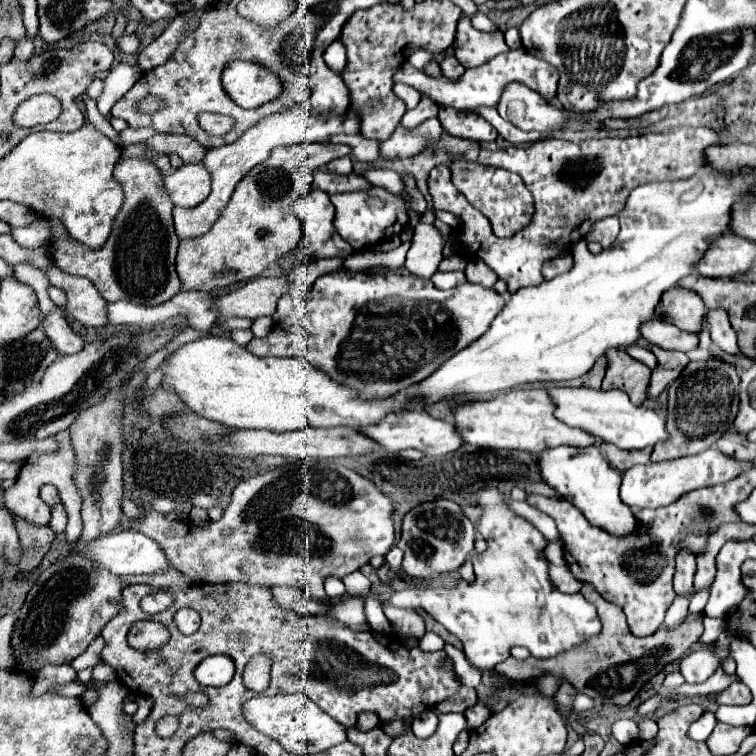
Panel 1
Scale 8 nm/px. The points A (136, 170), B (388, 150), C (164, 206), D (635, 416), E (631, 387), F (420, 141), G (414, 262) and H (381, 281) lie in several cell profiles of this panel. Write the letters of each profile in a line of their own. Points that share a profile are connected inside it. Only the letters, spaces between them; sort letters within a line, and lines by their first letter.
A C
B F
D
E
G
H

